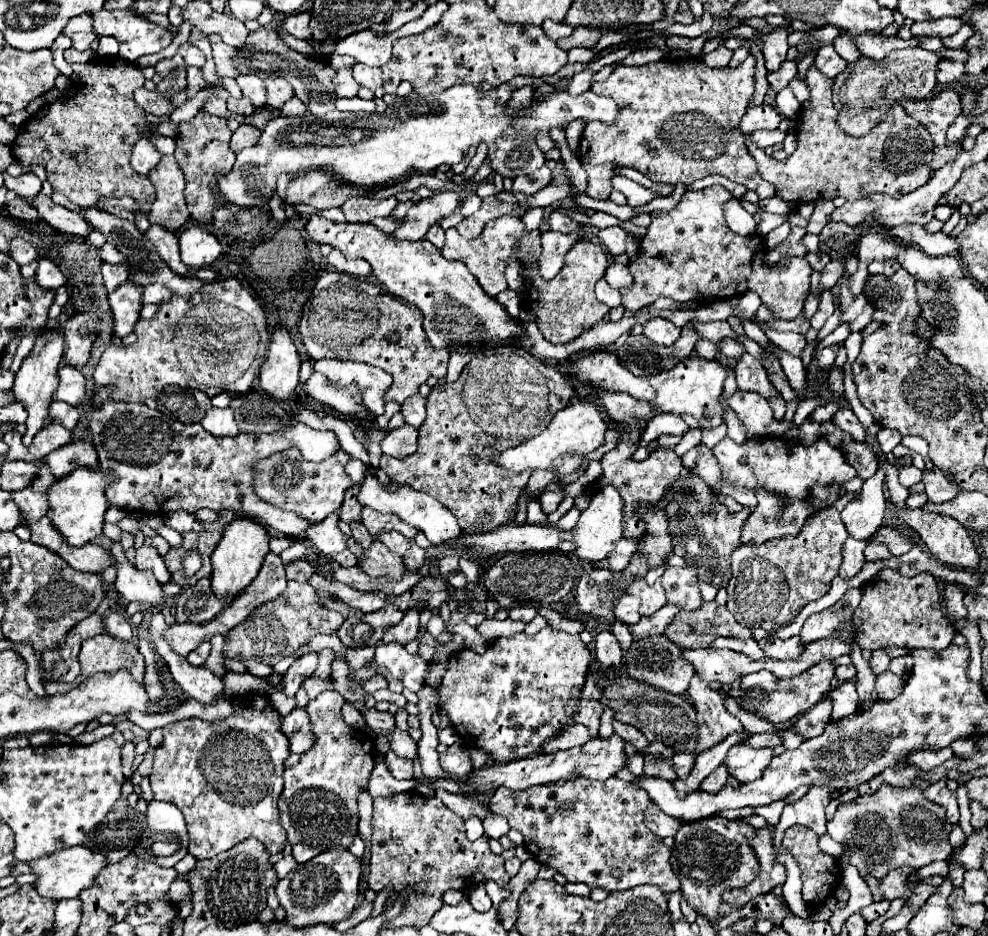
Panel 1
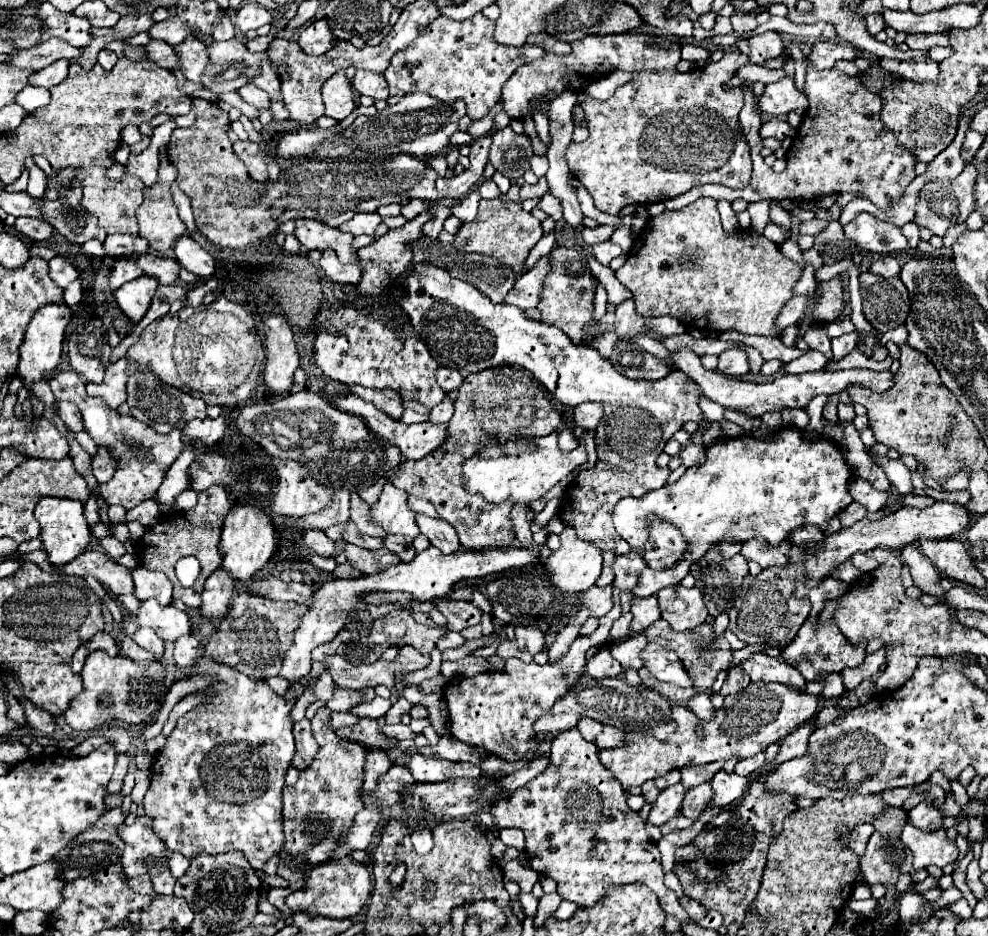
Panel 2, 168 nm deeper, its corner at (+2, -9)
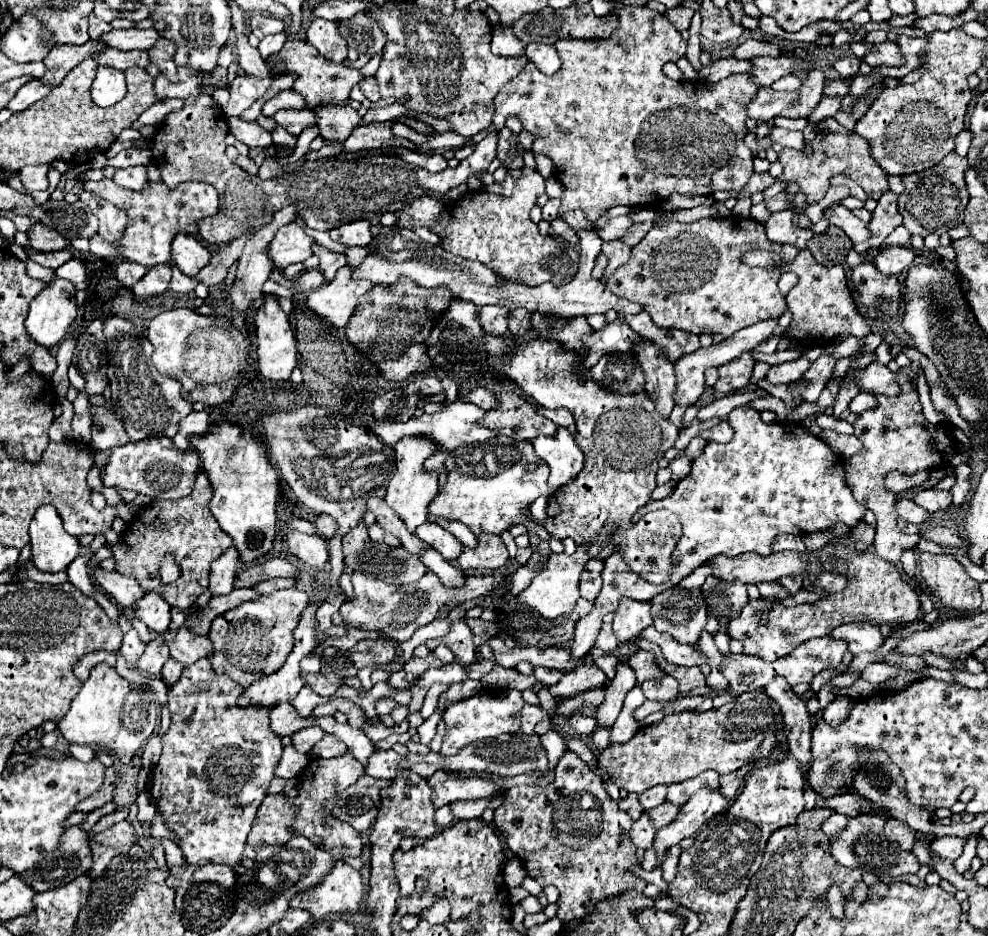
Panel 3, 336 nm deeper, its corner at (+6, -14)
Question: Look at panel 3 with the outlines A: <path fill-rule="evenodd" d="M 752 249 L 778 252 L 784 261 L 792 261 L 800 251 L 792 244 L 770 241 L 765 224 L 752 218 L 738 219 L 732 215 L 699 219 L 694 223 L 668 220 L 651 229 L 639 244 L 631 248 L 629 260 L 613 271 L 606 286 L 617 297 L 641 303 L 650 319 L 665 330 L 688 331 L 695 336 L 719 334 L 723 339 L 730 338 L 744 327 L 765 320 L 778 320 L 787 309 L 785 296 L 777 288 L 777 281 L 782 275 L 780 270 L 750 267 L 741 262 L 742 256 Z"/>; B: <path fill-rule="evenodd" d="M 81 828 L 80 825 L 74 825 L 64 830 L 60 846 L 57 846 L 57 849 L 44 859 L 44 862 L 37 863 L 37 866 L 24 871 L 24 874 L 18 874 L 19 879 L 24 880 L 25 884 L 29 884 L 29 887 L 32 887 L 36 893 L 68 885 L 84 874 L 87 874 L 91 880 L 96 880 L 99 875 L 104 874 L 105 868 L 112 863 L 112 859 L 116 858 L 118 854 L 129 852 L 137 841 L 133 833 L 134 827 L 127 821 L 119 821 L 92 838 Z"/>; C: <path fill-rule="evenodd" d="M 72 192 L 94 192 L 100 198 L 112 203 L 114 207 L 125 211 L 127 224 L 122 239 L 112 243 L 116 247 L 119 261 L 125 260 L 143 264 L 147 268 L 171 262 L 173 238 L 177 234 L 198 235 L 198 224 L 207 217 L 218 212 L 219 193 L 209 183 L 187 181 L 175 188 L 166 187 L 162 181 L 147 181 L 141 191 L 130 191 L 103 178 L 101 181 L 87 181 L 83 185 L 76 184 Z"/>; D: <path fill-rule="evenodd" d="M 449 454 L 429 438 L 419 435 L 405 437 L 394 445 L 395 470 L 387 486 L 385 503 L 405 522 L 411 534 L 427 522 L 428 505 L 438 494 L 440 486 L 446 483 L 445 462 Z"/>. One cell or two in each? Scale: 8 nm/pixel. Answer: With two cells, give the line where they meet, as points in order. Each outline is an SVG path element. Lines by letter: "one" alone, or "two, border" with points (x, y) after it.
A: one
B: two, border (90, 838), (88, 845), (92, 863), (86, 873)
C: one
D: two, border (439, 451), (429, 457), (423, 465), (437, 473), (440, 485)

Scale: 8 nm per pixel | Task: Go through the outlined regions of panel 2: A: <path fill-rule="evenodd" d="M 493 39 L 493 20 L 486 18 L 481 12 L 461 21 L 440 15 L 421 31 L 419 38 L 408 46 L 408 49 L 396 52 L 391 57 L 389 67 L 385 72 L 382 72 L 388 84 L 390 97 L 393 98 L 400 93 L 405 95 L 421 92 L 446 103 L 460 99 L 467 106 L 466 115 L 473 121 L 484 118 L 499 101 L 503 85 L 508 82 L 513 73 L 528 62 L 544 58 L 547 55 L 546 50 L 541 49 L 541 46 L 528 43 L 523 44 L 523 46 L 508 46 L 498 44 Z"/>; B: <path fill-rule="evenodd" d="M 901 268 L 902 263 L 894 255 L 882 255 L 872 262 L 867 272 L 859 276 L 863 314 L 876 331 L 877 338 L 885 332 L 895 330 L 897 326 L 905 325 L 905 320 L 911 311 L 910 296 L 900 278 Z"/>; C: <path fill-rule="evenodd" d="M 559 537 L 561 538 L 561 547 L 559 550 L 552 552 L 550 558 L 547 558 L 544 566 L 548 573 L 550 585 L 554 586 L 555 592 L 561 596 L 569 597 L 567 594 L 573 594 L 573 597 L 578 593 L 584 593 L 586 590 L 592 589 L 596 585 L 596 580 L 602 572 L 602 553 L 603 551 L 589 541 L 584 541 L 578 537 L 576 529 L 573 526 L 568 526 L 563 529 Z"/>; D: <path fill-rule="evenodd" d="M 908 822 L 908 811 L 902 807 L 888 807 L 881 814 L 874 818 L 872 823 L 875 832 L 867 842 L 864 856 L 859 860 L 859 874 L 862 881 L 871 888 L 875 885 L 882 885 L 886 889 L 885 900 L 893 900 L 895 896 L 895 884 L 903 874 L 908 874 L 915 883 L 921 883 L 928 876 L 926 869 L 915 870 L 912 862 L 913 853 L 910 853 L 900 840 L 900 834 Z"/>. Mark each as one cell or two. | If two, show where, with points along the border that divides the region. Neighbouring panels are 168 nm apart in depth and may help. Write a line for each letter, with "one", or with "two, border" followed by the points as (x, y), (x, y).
A: one
B: two, border (868, 271), (883, 277), (895, 275), (899, 277)
C: one
D: one

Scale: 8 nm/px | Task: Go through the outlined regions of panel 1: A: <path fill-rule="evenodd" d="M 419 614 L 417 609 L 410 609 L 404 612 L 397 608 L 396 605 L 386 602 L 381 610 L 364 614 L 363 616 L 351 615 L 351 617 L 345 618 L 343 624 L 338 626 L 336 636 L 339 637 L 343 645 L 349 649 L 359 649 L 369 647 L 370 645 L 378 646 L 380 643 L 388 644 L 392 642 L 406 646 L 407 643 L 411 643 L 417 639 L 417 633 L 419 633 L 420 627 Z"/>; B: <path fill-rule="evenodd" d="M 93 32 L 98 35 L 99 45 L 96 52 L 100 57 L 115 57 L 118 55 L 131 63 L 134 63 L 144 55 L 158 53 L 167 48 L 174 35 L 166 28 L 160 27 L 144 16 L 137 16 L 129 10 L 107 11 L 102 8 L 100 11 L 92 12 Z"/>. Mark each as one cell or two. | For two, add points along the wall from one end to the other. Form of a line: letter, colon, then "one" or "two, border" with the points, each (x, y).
A: two, border (404, 612), (398, 622), (389, 626), (383, 632), (381, 642)
B: two, border (99, 38), (103, 35), (112, 36), (118, 43), (118, 54)

